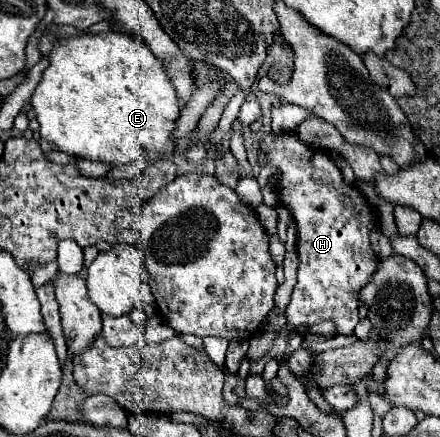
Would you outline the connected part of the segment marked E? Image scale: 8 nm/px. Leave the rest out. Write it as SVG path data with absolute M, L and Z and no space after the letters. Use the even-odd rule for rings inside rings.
M121 31L59 37L45 59L49 65L31 95L33 111L41 123L39 133L45 141L55 143L67 155L105 161L113 167L133 163L139 157L157 161L163 153L173 153L171 133L179 117L179 101L165 67L145 45L145 39Z

